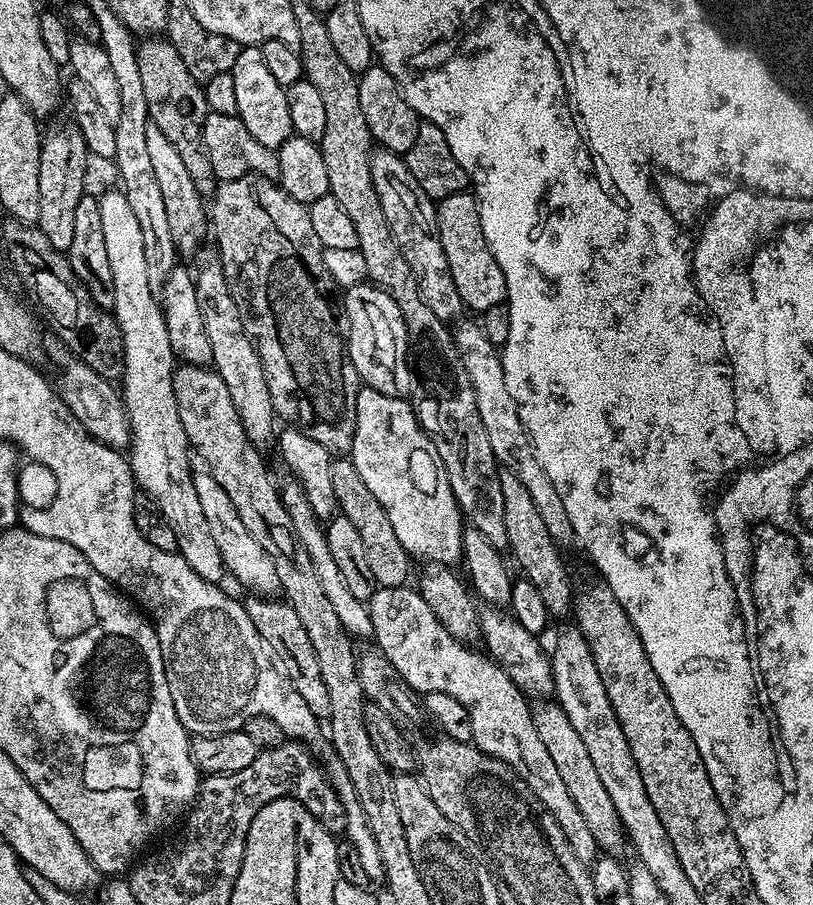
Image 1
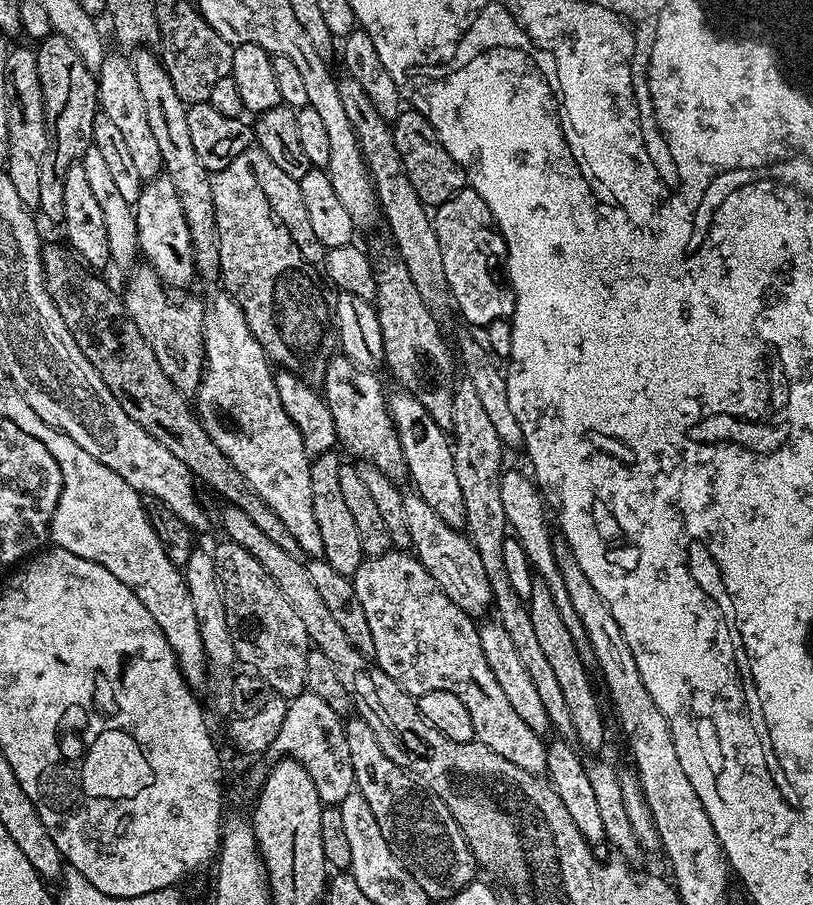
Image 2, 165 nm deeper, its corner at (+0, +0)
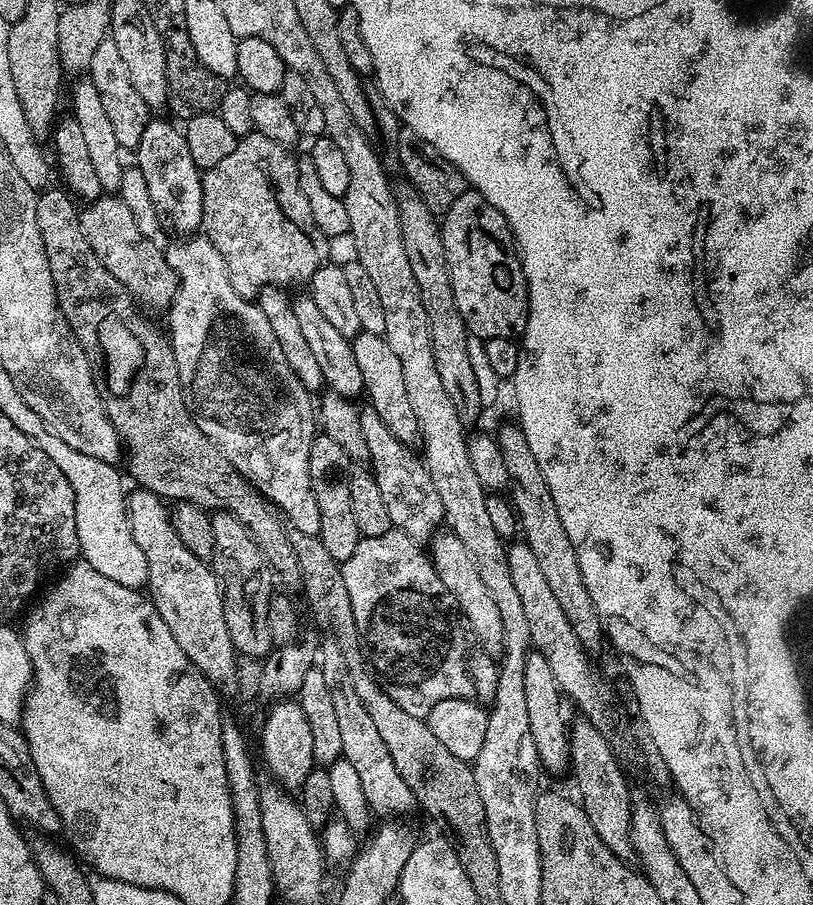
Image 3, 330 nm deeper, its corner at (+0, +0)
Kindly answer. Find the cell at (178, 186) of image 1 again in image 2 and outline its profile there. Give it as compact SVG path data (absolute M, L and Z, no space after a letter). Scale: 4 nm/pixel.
M105 55L98 73L98 108L103 115L118 126L126 146L130 146L130 155L141 181L147 182L161 175L164 163L162 153L158 150L158 141L150 130L150 121L146 119L146 105L142 93L138 90L138 78L134 78L131 59L127 55Z

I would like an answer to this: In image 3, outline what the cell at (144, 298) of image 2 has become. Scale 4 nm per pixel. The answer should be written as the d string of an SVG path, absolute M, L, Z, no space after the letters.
M101 194L83 207L78 212L82 238L90 242L90 250L94 250L98 262L102 262L102 266L106 266L106 270L110 270L110 274L122 282L124 291L137 305L145 309L153 308L160 313L171 308L176 288L180 285L176 271L170 266L165 249L159 248L153 237L138 230L130 209L126 202L122 202L120 195Z

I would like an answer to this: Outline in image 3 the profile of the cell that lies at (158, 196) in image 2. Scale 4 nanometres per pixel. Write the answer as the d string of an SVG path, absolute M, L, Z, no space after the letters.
M149 119L134 150L134 164L142 170L142 178L146 178L163 227L180 232L176 234L192 234L202 225L202 172L194 166L194 158L190 158L190 146L186 146L183 131L168 120Z

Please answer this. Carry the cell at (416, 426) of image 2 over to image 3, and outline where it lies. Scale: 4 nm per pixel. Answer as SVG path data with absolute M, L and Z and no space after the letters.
M360 331L357 336L351 337L354 358L358 361L358 371L362 374L364 383L363 395L368 396L367 403L382 418L382 422L390 429L390 434L398 438L398 442L412 446L419 441L418 417L410 403L406 391L406 381L402 375L402 366L394 354L390 342L386 342L384 335L370 334Z

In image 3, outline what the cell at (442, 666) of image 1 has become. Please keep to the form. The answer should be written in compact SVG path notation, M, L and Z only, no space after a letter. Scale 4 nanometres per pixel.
M390 531L365 536L354 546L354 554L342 562L342 578L354 612L356 634L366 649L366 660L384 693L406 714L426 718L438 702L446 698L466 698L491 705L496 689L497 661L480 647L456 606L456 599L442 586L429 553L405 532Z

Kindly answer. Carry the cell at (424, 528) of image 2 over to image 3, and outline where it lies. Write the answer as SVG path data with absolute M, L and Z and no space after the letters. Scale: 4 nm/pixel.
M364 406L359 411L363 437L369 450L367 463L372 477L378 482L378 491L390 514L393 529L405 532L417 542L427 541L444 524L442 498L438 498L438 490L430 479L428 468L417 453L416 456L412 453L409 445L398 442L398 438L390 434L390 429L384 425L382 418L378 418L374 409Z

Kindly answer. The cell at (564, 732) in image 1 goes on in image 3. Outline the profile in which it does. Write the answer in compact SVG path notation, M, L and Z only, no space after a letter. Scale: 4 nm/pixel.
M440 530L431 537L430 559L438 578L442 578L442 586L450 590L456 599L456 606L464 615L464 622L468 625L473 636L480 641L480 647L489 654L499 653L502 649L502 618L499 615L498 605L482 583L478 575L478 566L474 558L470 558L470 550L458 542L458 538L450 530Z

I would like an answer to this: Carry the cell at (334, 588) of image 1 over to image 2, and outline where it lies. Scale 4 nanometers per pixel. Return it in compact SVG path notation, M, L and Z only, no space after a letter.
M220 290L212 301L209 299L204 310L204 373L194 393L194 411L206 434L214 438L214 446L218 446L218 450L238 466L262 502L282 518L283 524L298 541L299 551L309 552L307 555L312 558L323 557L322 533L314 519L310 498L310 457L306 446L302 446L302 434L298 434L298 426L290 422L290 414L286 414L282 398L278 398L273 365L262 346L258 346L254 334L250 334L250 326L246 326L238 302L224 290Z

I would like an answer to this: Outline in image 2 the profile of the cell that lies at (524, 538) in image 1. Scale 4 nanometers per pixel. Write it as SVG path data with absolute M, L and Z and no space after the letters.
M533 579L532 593L526 603L530 614L530 623L534 626L538 642L542 646L542 651L546 653L546 659L550 661L555 678L562 689L570 719L574 722L575 743L585 753L587 753L586 751L592 752L588 754L599 753L596 751L604 744L604 712L600 709L596 688L592 685L591 678L588 677L589 665L584 664L583 658L578 654L578 649L574 646L574 641L570 638L570 633L566 630L561 615L558 614L558 607L554 604L554 598L551 597L551 592L544 580Z

